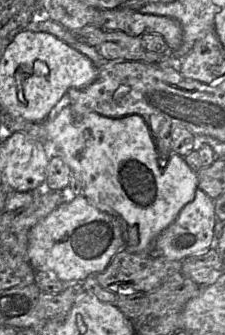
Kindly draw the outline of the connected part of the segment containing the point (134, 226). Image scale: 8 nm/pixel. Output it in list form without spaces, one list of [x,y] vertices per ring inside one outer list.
[[[68,104],[54,118],[38,123],[32,137],[51,143],[51,152],[56,151],[72,171],[80,174],[82,195],[91,204],[123,222],[125,249],[130,252],[151,253],[158,235],[195,197],[197,173],[179,154],[161,158],[157,136],[153,137],[141,115],[111,118],[91,111],[79,119]]]

